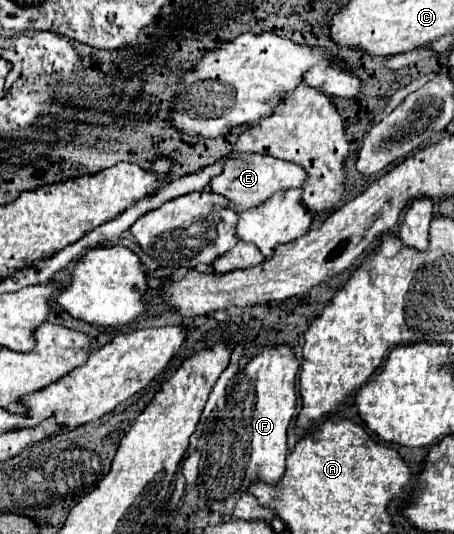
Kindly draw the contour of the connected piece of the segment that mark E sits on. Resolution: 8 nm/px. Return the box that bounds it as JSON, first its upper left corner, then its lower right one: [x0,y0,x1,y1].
[209,153,307,211]

